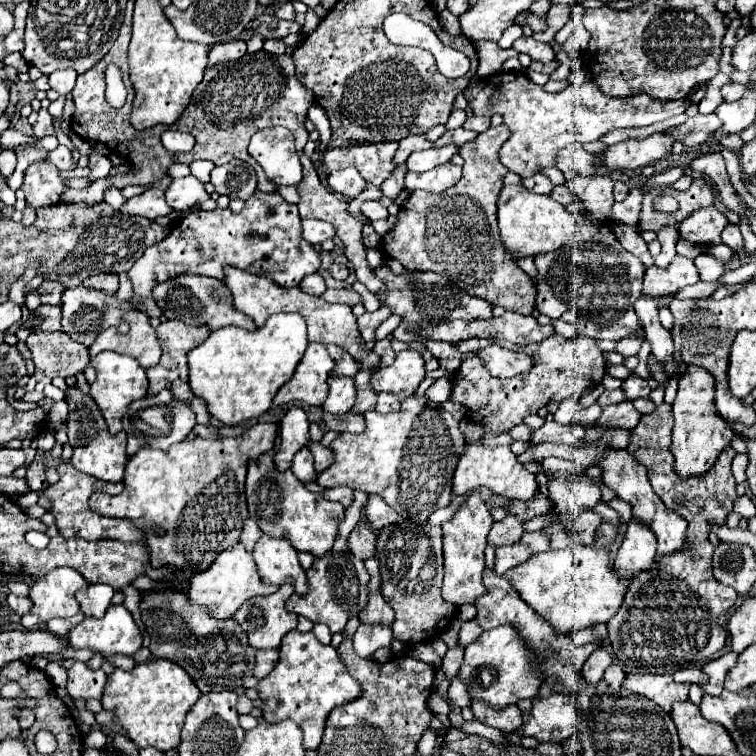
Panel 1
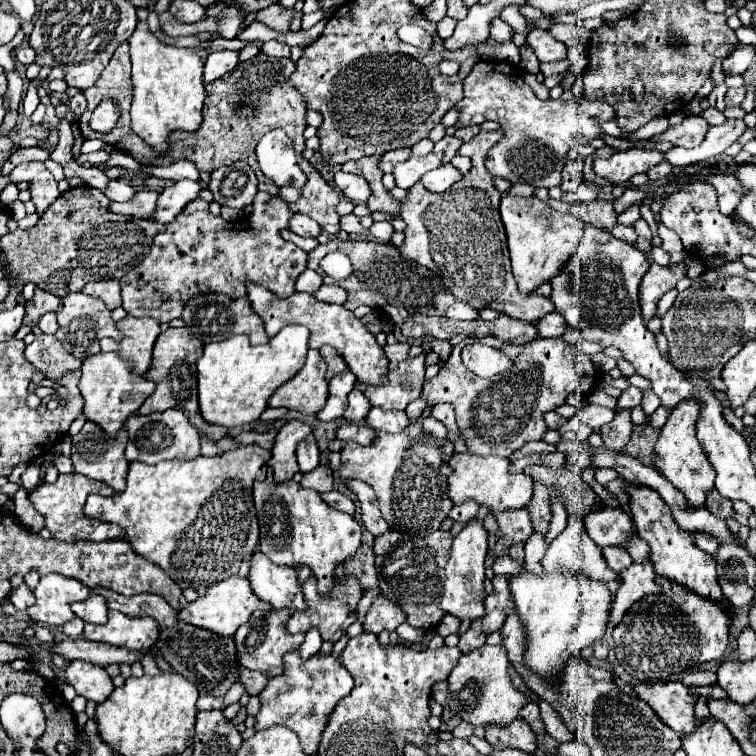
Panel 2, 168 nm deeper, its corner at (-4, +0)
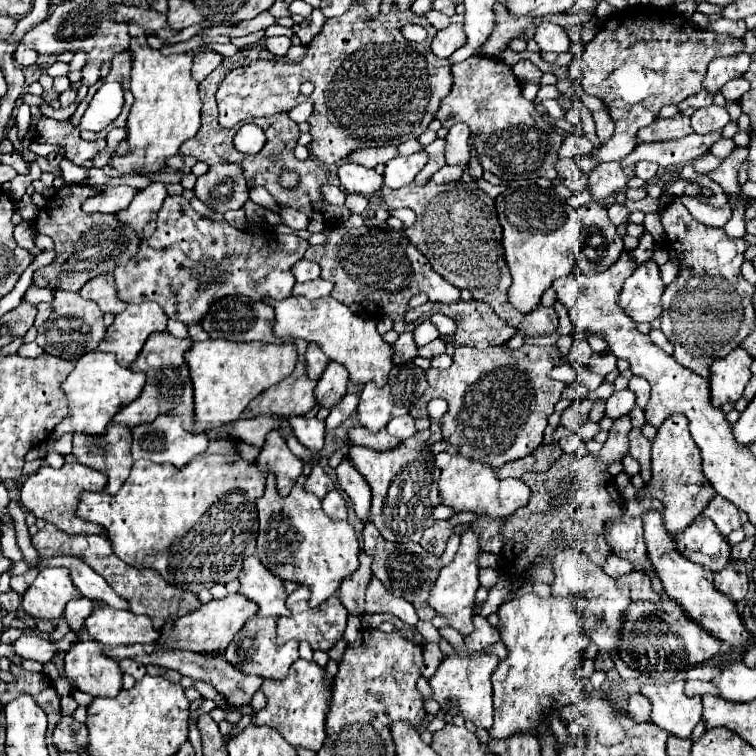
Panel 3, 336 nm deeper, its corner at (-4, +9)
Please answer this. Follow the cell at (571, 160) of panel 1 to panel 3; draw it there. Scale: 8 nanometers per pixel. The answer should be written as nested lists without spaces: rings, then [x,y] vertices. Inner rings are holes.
[[[561,158],[557,162],[557,172],[561,184],[565,184],[573,194],[581,194],[587,186],[587,176],[575,166],[573,158]]]

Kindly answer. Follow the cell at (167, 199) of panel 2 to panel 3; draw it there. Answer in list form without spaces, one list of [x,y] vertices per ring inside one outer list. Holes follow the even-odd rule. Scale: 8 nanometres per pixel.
[[[153,182],[151,186],[139,190],[131,204],[125,210],[119,210],[115,216],[119,222],[131,226],[141,242],[151,238],[157,228],[157,212],[167,198],[165,184]]]

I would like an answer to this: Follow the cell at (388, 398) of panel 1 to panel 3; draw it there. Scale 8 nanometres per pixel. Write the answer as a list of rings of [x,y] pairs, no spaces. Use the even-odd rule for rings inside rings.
[[[407,414],[407,416],[399,416],[399,418],[393,418],[389,424],[387,424],[387,432],[399,440],[407,440],[411,438],[417,430],[415,430],[415,420]]]

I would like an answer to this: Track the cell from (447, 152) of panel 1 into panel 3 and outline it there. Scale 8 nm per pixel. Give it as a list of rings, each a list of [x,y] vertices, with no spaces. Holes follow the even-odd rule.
[[[427,152],[393,158],[391,162],[385,164],[385,174],[383,174],[385,186],[391,190],[409,186],[413,178],[419,174],[419,170],[425,166],[425,162],[427,162]]]

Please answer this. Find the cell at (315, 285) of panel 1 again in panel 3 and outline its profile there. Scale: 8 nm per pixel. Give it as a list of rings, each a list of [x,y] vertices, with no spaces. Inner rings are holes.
[[[299,260],[295,266],[293,266],[293,276],[297,282],[307,282],[307,280],[315,280],[319,278],[319,266],[311,260]]]

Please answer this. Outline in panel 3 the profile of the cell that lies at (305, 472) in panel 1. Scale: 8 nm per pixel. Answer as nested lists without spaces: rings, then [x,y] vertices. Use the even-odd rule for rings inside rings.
[[[297,416],[297,418],[289,418],[293,432],[297,436],[297,440],[307,446],[313,452],[319,452],[323,448],[323,438],[325,438],[325,422],[317,420],[317,418],[305,418],[305,416]]]

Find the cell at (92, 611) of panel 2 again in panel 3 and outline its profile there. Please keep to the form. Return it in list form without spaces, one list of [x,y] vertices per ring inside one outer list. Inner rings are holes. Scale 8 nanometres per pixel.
[[[87,598],[71,600],[71,602],[67,604],[63,616],[65,616],[65,620],[67,620],[71,632],[79,632],[79,630],[81,630],[81,626],[83,626],[87,614],[91,612],[91,608],[93,608],[93,602],[87,600]]]

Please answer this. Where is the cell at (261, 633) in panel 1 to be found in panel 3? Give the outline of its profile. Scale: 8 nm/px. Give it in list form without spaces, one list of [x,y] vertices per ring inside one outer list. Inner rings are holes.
[[[251,616],[247,620],[247,624],[235,634],[231,646],[225,650],[225,660],[229,664],[233,664],[237,670],[241,670],[243,674],[255,674],[267,680],[283,680],[289,672],[289,666],[299,658],[299,650],[297,650],[297,642],[291,640],[283,646],[277,646],[275,642],[275,618],[259,618],[259,616]]]

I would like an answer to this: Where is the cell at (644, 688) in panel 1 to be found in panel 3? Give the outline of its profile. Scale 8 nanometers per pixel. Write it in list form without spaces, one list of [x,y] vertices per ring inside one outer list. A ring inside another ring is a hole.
[[[685,682],[645,684],[641,694],[649,698],[653,712],[651,720],[677,738],[691,738],[693,728],[701,720],[701,698],[683,694]]]

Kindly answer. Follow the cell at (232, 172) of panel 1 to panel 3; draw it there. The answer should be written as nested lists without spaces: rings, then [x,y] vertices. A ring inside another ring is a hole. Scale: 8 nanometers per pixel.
[[[215,164],[207,174],[197,178],[193,194],[213,212],[225,214],[227,210],[239,210],[245,204],[249,188],[239,164]]]

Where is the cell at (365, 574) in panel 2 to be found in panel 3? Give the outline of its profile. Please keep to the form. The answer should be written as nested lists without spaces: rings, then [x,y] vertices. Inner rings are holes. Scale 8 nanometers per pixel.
[[[361,552],[361,566],[359,570],[347,578],[347,582],[343,582],[343,586],[339,588],[339,600],[341,604],[347,608],[349,616],[363,616],[365,612],[365,590],[367,590],[367,582],[371,580],[371,556]]]

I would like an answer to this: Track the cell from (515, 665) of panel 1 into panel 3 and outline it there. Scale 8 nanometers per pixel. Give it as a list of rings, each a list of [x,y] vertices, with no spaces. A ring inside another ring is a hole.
[[[475,652],[471,658],[463,658],[459,654],[443,658],[437,672],[429,678],[429,686],[433,690],[433,700],[439,702],[441,710],[451,716],[463,716],[471,720],[477,728],[489,730],[493,726],[493,690],[491,690],[491,674],[499,658],[493,654]]]

